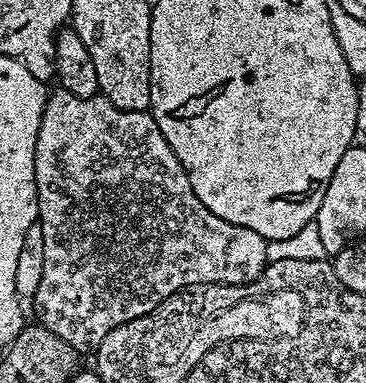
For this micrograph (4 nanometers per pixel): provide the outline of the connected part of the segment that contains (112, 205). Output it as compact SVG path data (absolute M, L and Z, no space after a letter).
M60 87L48 94L43 123L39 123L39 135L35 143L35 183L37 184L37 216L43 227L43 276L39 282L39 291L31 299L31 305L37 312L36 320L47 331L55 331L63 343L71 343L78 354L96 351L99 343L115 331L115 327L123 327L123 323L131 323L131 319L139 319L147 315L159 303L163 303L173 293L182 292L190 287L202 285L245 285L254 281L265 270L269 261L267 247L269 242L263 235L255 235L255 231L247 231L247 227L239 227L227 223L227 219L219 219L195 195L175 151L171 151L171 143L163 139L163 131L159 131L159 123L155 123L152 112L123 111L115 107L103 96L79 99L79 95L71 95L71 91Z

